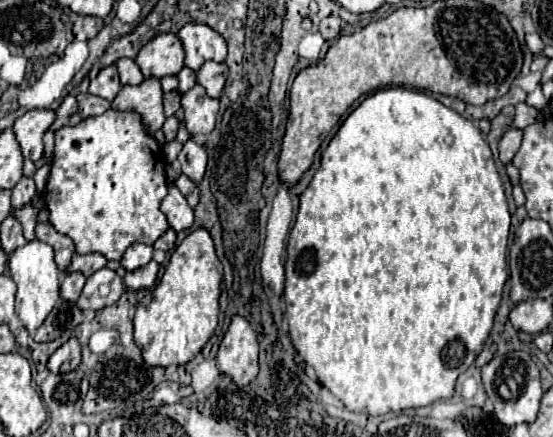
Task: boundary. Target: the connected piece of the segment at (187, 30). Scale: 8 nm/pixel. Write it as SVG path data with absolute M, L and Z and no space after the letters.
M190 22L190 24L182 26L178 36L186 50L186 66L192 70L198 70L208 60L224 62L224 58L228 54L226 40L222 38L222 34L212 30L206 24Z

